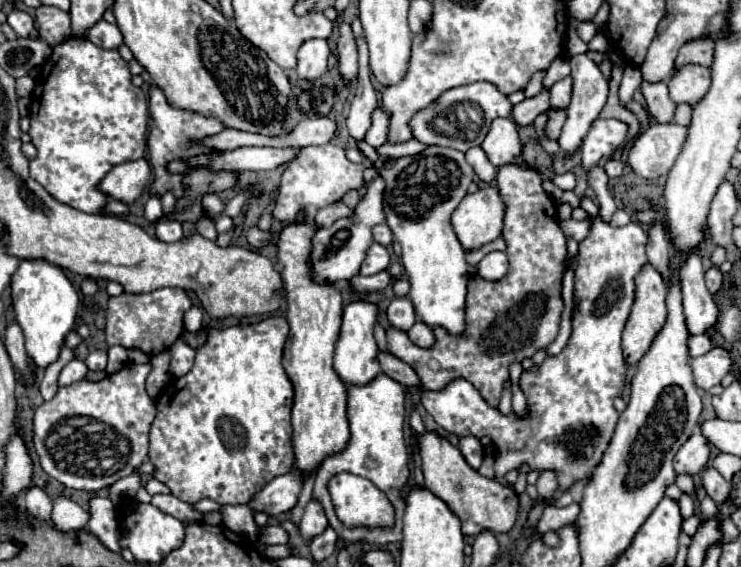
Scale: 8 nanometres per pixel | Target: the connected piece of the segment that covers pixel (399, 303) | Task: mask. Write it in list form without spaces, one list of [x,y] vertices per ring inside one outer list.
[[[396,297],[390,305],[388,305],[388,319],[390,325],[402,331],[408,331],[414,323],[416,323],[416,313],[414,313],[414,305],[408,297]]]

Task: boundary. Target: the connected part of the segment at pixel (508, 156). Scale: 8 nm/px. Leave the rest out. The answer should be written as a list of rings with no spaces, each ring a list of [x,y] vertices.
[[[510,119],[494,121],[490,133],[482,143],[482,149],[488,153],[490,161],[496,167],[512,163],[518,155],[522,155],[522,141],[516,123]]]

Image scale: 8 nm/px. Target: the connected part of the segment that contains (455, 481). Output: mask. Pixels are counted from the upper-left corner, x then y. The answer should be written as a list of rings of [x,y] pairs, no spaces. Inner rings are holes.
[[[434,431],[422,433],[418,439],[420,457],[422,457],[422,471],[424,471],[424,485],[430,489],[438,499],[442,499],[452,513],[462,523],[464,535],[478,535],[482,529],[490,529],[494,533],[506,533],[516,523],[518,511],[518,495],[512,487],[498,483],[496,479],[486,479],[478,471],[470,469],[462,453],[444,437]]]

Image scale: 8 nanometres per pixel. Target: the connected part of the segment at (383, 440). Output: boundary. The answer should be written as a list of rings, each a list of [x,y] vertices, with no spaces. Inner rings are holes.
[[[380,373],[370,385],[362,385],[362,389],[348,389],[348,423],[350,423],[350,435],[352,435],[350,443],[342,453],[338,453],[322,463],[322,467],[318,469],[318,475],[316,475],[312,499],[322,503],[328,523],[338,533],[342,543],[350,545],[350,543],[364,541],[374,547],[398,543],[398,541],[402,541],[402,515],[406,509],[404,497],[406,497],[408,479],[410,479],[408,447],[406,447],[406,439],[404,439],[404,387],[400,383],[396,383],[394,379],[386,377],[384,373]],[[342,471],[370,479],[378,489],[382,489],[382,493],[386,493],[386,497],[392,501],[392,505],[396,509],[396,523],[390,531],[364,531],[364,529],[350,531],[338,521],[338,517],[334,515],[328,481]]]

